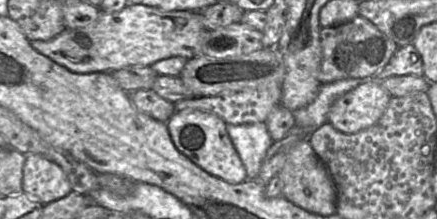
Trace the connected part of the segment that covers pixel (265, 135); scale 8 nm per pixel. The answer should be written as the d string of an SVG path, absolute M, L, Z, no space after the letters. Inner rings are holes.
M265 122L233 125L226 123L229 138L250 180L258 179L261 164L273 140Z

